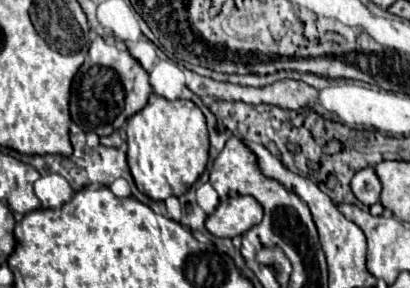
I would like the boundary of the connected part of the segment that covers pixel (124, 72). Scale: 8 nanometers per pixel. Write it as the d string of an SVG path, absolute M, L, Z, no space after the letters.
M96 38L90 44L90 52L80 66L70 94L70 116L84 132L96 132L98 136L110 136L120 130L126 120L136 114L148 102L152 86L148 82L146 70L130 56L128 50L118 50Z

